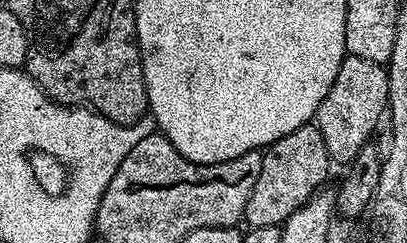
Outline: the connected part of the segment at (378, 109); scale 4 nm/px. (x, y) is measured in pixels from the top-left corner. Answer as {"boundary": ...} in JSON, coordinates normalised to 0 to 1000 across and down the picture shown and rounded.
{"boundary":[[[850,226],[833,276],[833,309],[823,309],[823,342],[813,342],[813,374],[803,374],[803,407],[784,424],[774,510],[794,556],[794,588],[803,588],[803,638],[811,667],[855,683],[860,663],[882,638],[894,597],[909,593],[926,510],[939,510],[956,444],[951,391],[948,272],[912,259],[912,243],[882,243]]]}

